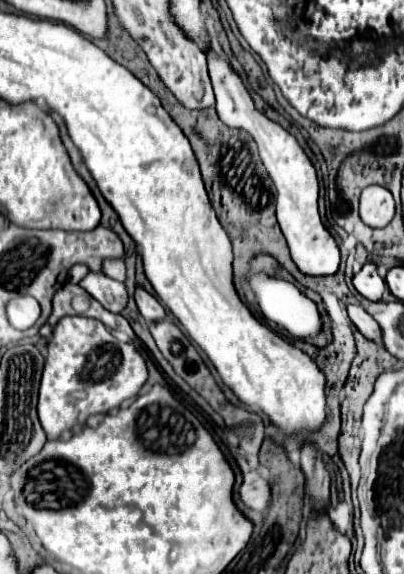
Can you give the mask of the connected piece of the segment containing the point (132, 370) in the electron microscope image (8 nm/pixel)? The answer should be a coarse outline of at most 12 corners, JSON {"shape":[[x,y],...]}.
{"shape":[[103,323],[53,327],[38,394],[47,439],[147,381]]}

